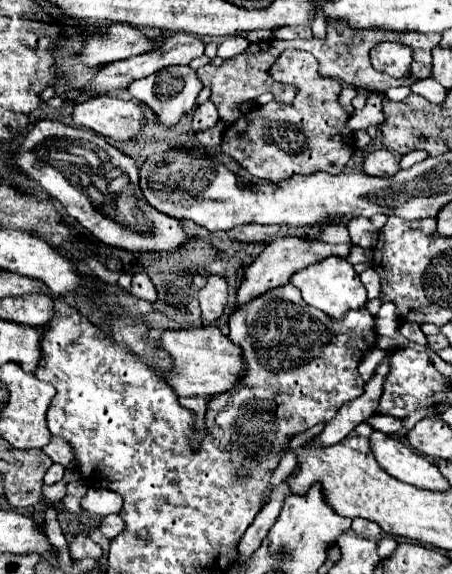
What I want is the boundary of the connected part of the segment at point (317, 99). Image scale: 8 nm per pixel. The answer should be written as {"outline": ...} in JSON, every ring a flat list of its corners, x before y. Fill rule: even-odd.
{"outline":[[299,49,283,51,281,57,277,57,271,65,269,75,275,81,295,85,295,101,291,105,267,103,245,113,239,121,225,129,221,151,239,161,239,165,245,167,249,175,271,183,279,183,293,175,311,175,317,171,339,175,349,163,349,145,353,139,351,135,343,133,349,115,337,103,341,93,339,81,333,77,323,77,319,73,319,61,311,53]]}

